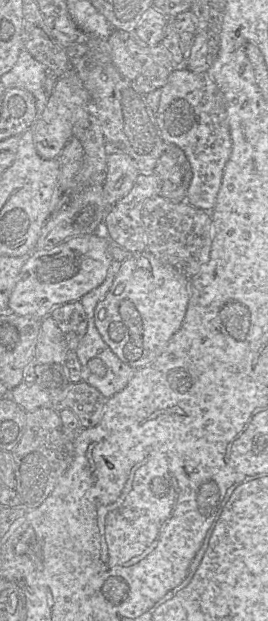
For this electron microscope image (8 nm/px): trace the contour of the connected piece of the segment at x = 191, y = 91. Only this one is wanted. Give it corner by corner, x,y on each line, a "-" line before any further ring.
179,66
162,88
157,116
165,141
185,153
192,169
186,203
201,210
212,211
225,165
232,152
228,115
217,84
207,72
194,72
185,66

